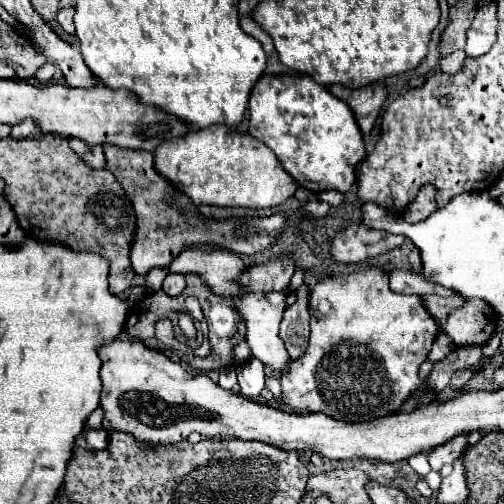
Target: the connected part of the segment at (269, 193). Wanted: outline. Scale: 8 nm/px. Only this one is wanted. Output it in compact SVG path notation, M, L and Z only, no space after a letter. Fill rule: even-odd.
M225 125L189 131L183 137L173 137L159 145L159 149L155 149L155 169L181 193L187 193L197 207L217 205L267 209L281 205L297 191L295 179L291 179L291 175L281 167L271 149L249 133L239 133Z

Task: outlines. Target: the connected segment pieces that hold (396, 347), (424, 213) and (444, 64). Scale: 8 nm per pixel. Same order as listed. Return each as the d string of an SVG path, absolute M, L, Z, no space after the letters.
M363 269L351 275L337 275L331 279L323 279L319 281L309 297L309 311L311 311L311 337L309 337L309 347L303 353L303 357L299 357L297 361L291 363L289 373L281 375L281 387L283 387L283 403L287 403L289 407L301 409L303 413L325 413L329 417L341 419L341 421L351 421L351 423L359 423L359 421L371 421L377 417L385 417L395 413L401 403L419 387L419 365L425 361L427 353L431 351L431 343L437 337L437 323L433 321L433 317L427 313L427 309L421 303L421 297L417 295L397 295L389 289L389 273L381 271L381 269Z
M423 185L415 197L415 201L403 211L403 219L407 223L419 223L427 219L431 213L437 211L435 205L435 187L433 185Z
M455 51L453 55L443 57L443 59L439 61L439 67L441 67L443 71L447 71L447 73L455 73L455 71L461 69L463 59L465 59L465 53L463 53L463 51Z

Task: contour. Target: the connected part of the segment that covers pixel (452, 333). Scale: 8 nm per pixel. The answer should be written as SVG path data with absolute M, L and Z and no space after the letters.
M467 299L467 303L455 309L445 325L445 333L453 339L457 347L485 345L493 335L497 325L497 315L487 305L487 301Z

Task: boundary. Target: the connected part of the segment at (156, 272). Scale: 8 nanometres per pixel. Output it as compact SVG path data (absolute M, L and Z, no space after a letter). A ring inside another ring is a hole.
M155 267L155 269L151 269L151 271L147 273L147 287L149 287L151 291L159 291L165 275L167 275L167 267Z

